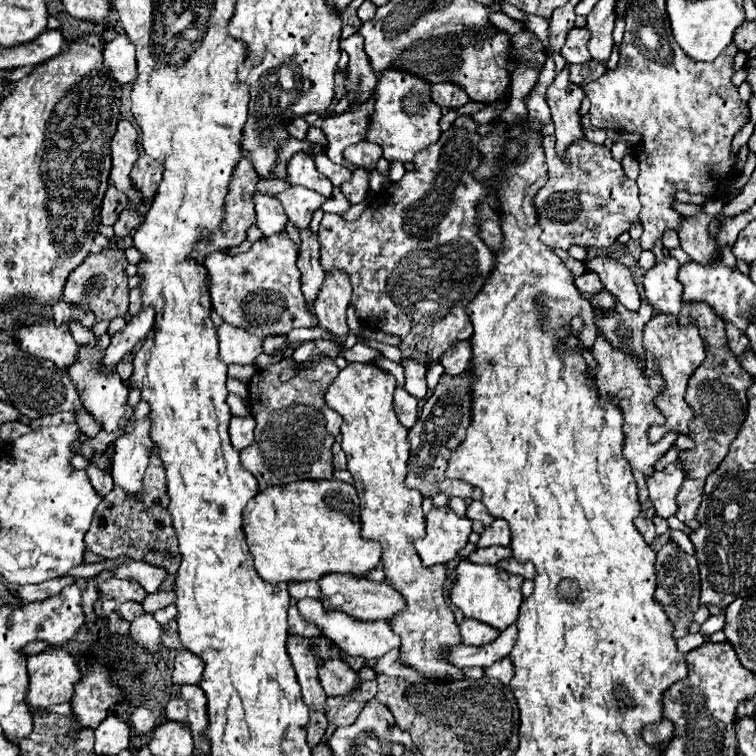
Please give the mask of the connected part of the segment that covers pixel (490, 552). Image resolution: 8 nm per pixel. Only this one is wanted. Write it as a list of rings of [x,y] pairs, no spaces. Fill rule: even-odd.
[[[486,547],[486,549],[476,549],[468,561],[472,563],[480,563],[480,565],[496,565],[502,559],[508,559],[510,555],[510,547]]]

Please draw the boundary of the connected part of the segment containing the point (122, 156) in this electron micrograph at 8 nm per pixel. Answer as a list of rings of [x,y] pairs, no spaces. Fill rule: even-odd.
[[[122,119],[118,123],[116,135],[112,137],[112,171],[110,171],[110,183],[126,193],[132,207],[142,205],[142,197],[138,189],[134,187],[130,179],[130,169],[138,159],[138,133],[132,127],[130,121]]]

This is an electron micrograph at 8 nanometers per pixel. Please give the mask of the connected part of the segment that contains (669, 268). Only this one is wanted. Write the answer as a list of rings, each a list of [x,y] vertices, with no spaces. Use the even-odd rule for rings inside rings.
[[[666,257],[642,277],[646,299],[656,311],[678,315],[682,307],[682,283],[676,277],[678,267],[680,263],[674,257]]]

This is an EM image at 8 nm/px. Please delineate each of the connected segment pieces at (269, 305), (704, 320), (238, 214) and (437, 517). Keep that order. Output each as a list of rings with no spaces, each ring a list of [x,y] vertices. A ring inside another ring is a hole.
[[[276,233],[256,241],[246,253],[230,257],[210,253],[204,267],[212,277],[210,297],[216,313],[234,327],[248,327],[252,335],[284,335],[296,327],[316,327],[318,317],[308,307],[300,291],[300,271],[296,267],[296,245],[288,233]]]
[[[692,301],[686,307],[690,309],[692,313],[690,319],[698,325],[700,337],[704,341],[706,361],[692,375],[688,383],[688,391],[686,391],[686,403],[694,411],[694,419],[690,421],[690,433],[688,433],[694,439],[694,449],[682,451],[678,455],[678,463],[682,461],[682,469],[686,469],[686,477],[678,493],[678,511],[676,511],[676,517],[682,521],[696,517],[696,507],[700,505],[706,477],[712,471],[716,471],[716,467],[728,453],[732,439],[736,439],[736,431],[740,429],[740,423],[744,421],[744,411],[748,407],[746,387],[752,381],[752,377],[742,369],[738,357],[732,355],[728,347],[728,339],[724,335],[724,321],[716,317],[712,307],[704,301],[702,303]]]
[[[248,157],[240,159],[234,167],[232,181],[228,185],[224,211],[230,211],[230,217],[222,221],[222,227],[236,227],[236,243],[240,245],[246,239],[246,229],[256,223],[252,191],[258,183],[258,175],[248,161]]]
[[[448,505],[446,507],[432,507],[432,511],[426,515],[426,537],[418,539],[416,551],[426,567],[438,565],[438,563],[448,563],[458,555],[458,549],[462,549],[468,543],[468,535],[472,533],[470,529],[472,521],[468,517],[458,517]]]

